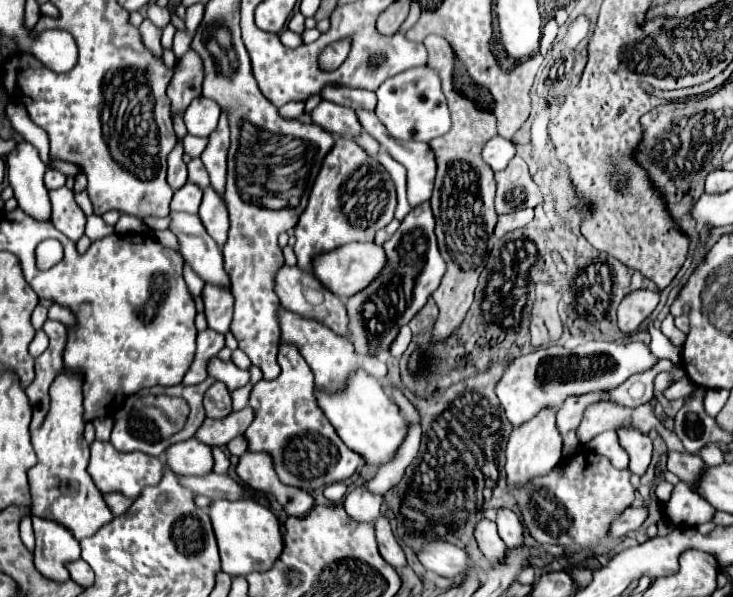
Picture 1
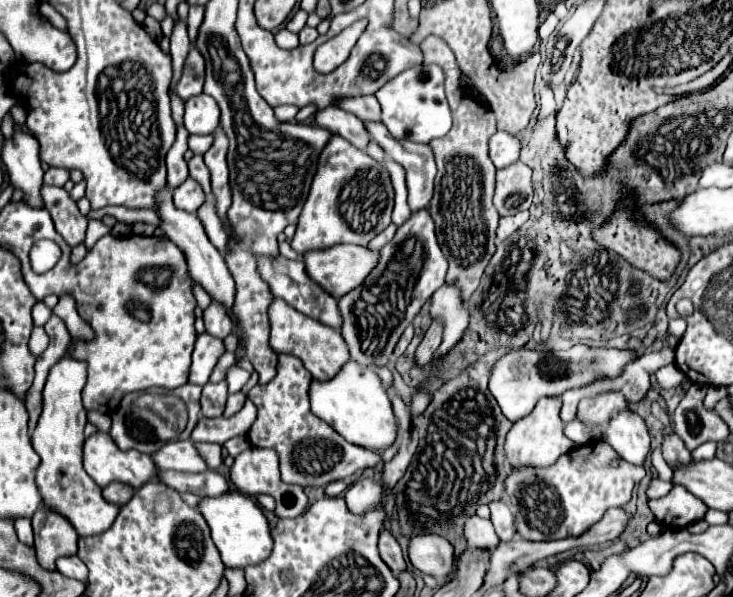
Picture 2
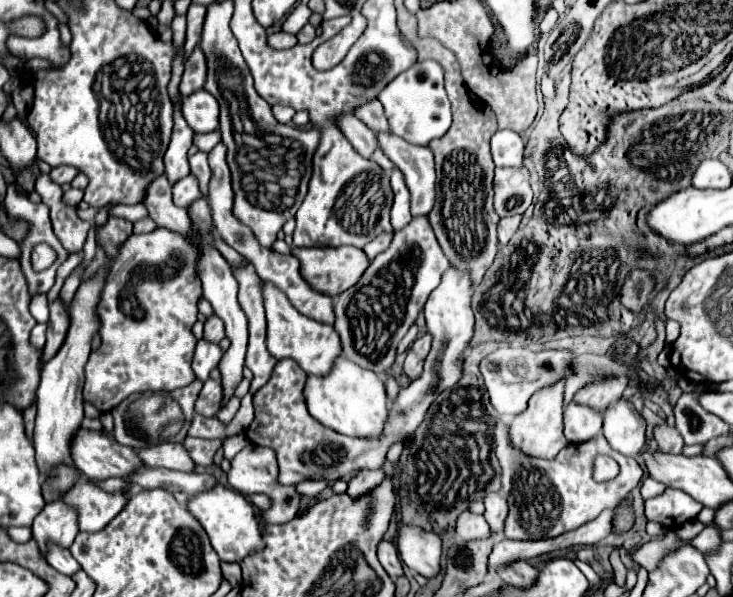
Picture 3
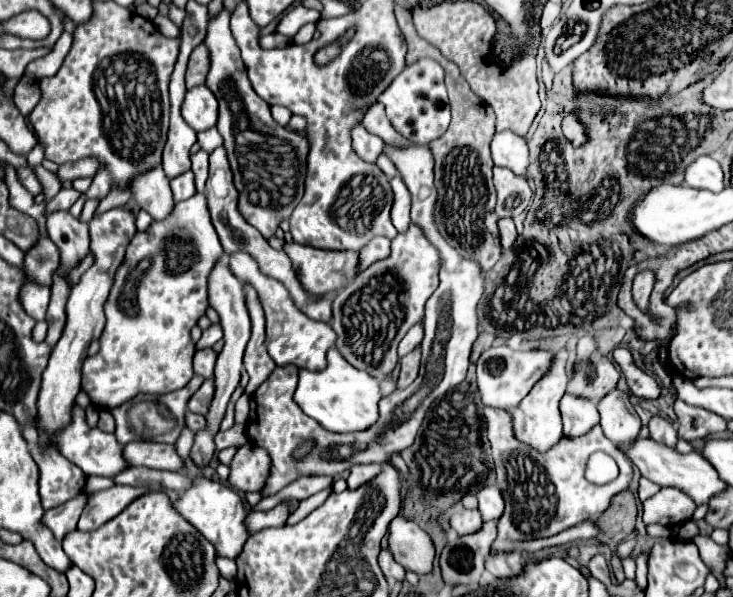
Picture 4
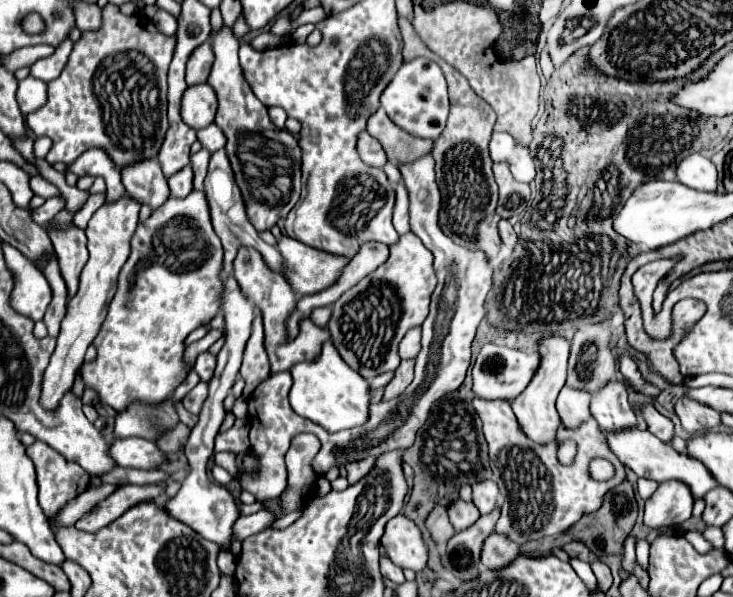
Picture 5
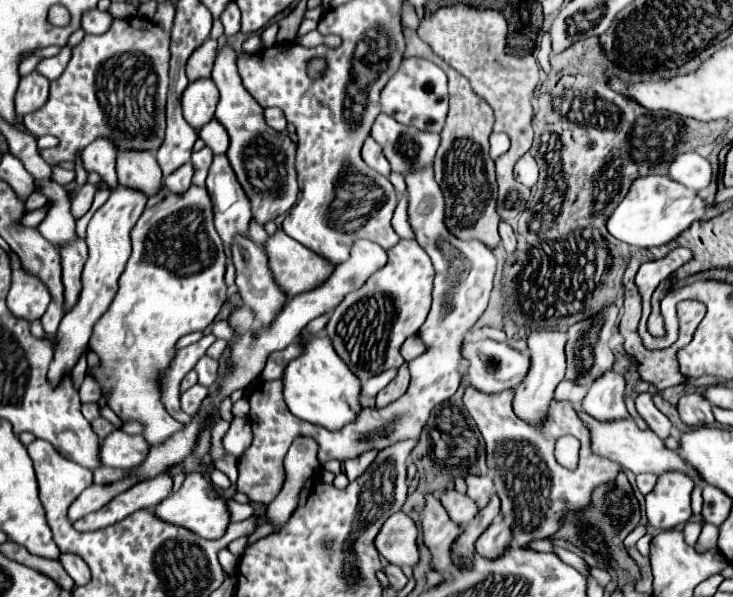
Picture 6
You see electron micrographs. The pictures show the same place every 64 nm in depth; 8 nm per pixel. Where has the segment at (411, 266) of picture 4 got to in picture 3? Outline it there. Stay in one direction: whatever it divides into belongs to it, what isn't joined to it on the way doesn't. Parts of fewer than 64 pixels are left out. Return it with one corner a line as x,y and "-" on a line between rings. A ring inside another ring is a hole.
412,218
404,230
394,234
390,248
370,262
362,278
334,300
334,328
340,336
342,356
378,376
390,372
398,342
416,322
430,292
438,286
448,266
450,262
444,256
428,218

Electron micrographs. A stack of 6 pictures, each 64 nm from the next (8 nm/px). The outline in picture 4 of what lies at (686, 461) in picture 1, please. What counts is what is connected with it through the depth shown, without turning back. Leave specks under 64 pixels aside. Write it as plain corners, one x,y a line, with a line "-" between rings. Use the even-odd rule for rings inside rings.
656,414
656,416
650,418
648,428
650,428
650,436
652,436
654,440
658,440
658,442
670,446
670,448
676,446
678,434
676,434
676,430
674,430
674,426
672,426
672,422
670,422
668,418
662,418
662,416

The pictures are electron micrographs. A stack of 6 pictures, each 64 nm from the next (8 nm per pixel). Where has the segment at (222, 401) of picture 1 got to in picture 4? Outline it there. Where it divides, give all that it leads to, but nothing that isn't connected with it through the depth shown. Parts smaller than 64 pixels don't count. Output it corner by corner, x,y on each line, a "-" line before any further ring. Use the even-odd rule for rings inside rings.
204,380
202,386
188,400
188,410
194,414
206,414
208,406
210,406
212,392
214,392
214,380

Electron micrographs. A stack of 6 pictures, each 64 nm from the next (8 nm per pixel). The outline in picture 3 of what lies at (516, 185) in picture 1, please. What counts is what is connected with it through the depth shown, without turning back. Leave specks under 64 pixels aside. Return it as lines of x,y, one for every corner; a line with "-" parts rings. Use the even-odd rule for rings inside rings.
496,168
494,176
494,210
500,218
524,214
532,204
532,188
526,168

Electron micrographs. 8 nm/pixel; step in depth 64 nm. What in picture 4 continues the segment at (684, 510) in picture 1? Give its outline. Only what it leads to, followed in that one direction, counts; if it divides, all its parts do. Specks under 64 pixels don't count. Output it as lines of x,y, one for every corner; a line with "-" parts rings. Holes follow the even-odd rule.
660,488
658,494
644,502
644,524
678,526
690,520
694,510
694,500
680,488

